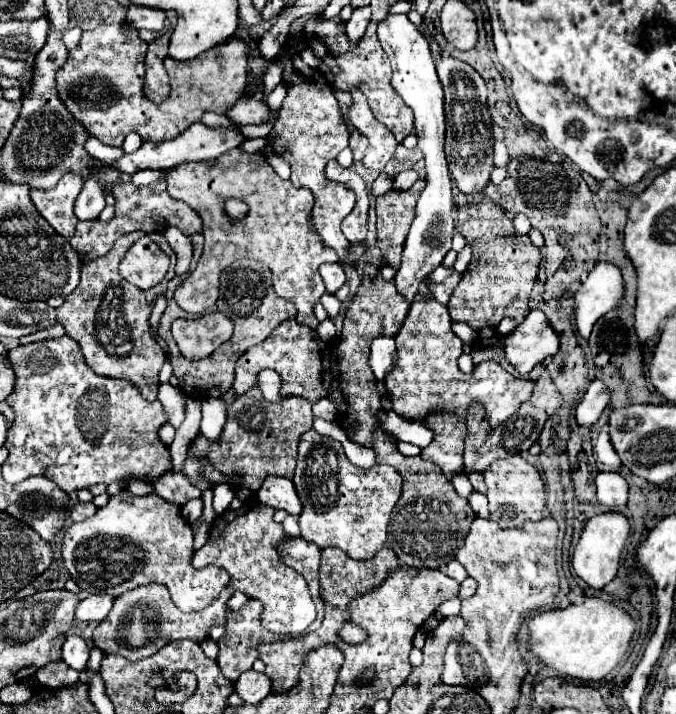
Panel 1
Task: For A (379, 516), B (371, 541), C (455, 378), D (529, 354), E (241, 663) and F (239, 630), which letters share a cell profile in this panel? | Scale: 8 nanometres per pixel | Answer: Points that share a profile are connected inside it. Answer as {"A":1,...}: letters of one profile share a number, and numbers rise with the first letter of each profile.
{"A":1,"B":1,"C":2,"D":3,"E":4,"F":4}

